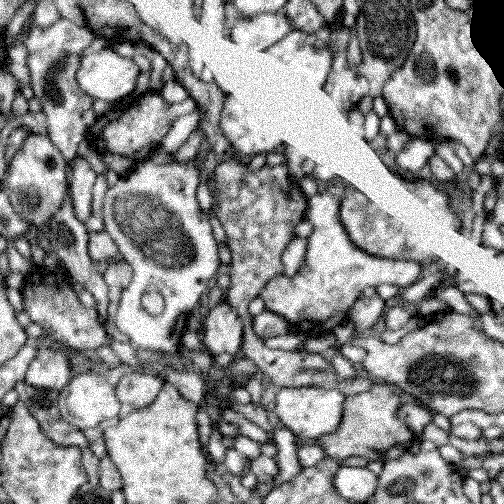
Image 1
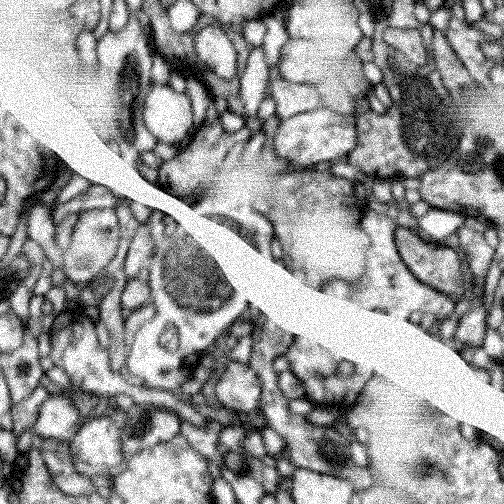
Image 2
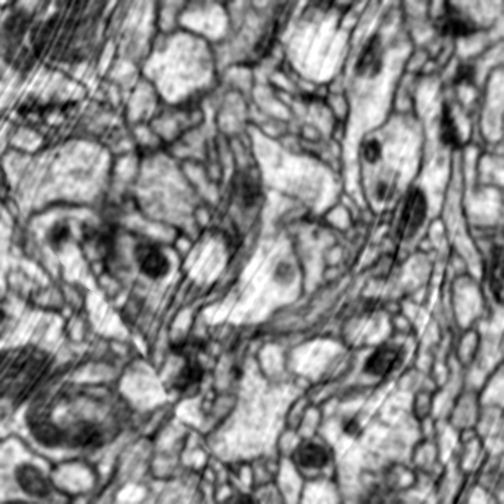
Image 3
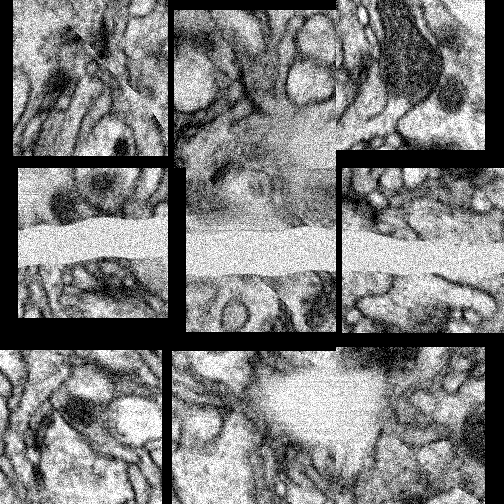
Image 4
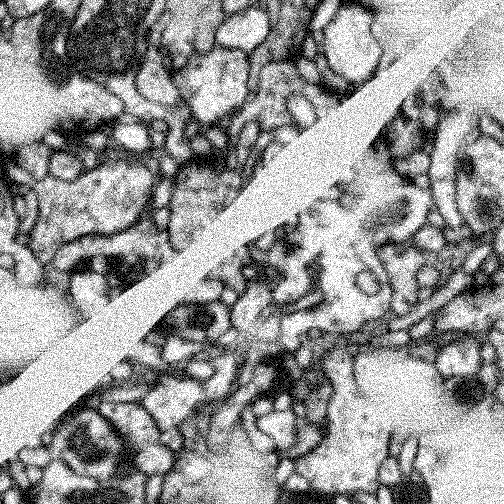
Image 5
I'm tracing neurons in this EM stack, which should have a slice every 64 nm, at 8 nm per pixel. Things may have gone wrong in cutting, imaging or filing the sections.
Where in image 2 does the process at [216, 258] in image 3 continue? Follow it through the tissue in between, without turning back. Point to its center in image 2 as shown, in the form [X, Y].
[236, 392]

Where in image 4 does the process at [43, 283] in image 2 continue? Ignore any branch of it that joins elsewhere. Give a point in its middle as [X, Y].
[50, 269]

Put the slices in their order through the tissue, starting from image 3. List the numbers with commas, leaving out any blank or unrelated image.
3, 5, 4, 1, 2

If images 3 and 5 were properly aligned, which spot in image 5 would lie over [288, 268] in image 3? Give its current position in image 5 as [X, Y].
[373, 282]

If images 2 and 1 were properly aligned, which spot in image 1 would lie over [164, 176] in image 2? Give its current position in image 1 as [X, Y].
[97, 130]

